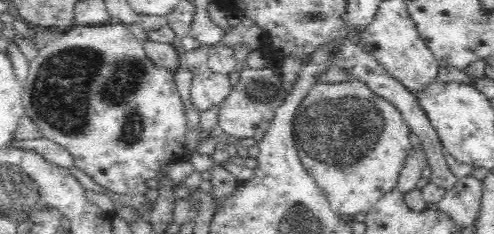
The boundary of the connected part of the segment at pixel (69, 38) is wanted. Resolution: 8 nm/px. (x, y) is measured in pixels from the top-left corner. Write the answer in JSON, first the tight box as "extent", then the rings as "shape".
{"extent":[23,24,188,195],"shape":[[[102,24],[102,25],[73,25],[61,33],[54,44],[44,46],[39,50],[37,57],[29,62],[29,75],[23,87],[23,105],[27,115],[39,126],[43,136],[48,140],[56,141],[66,148],[75,159],[75,166],[88,174],[89,177],[106,190],[116,192],[116,195],[140,195],[147,192],[146,181],[154,179],[168,160],[177,161],[184,156],[184,138],[188,134],[186,116],[184,115],[184,102],[176,89],[175,71],[154,64],[148,59],[144,50],[144,43],[130,33],[128,25]]]}

